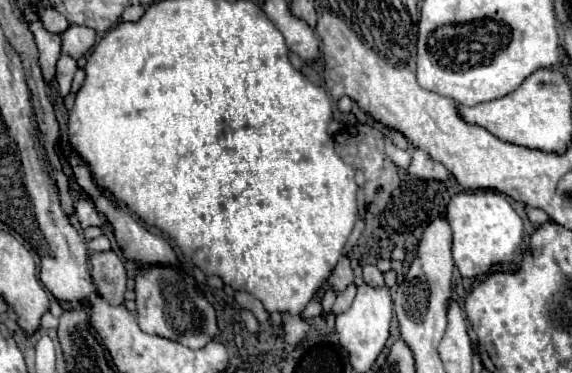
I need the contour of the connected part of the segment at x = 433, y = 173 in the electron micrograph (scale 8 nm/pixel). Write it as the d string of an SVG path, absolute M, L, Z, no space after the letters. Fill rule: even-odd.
M413 148L413 162L409 166L409 174L421 180L439 180L439 182L449 178L449 172L443 164L433 162L423 150L417 150L417 148Z

